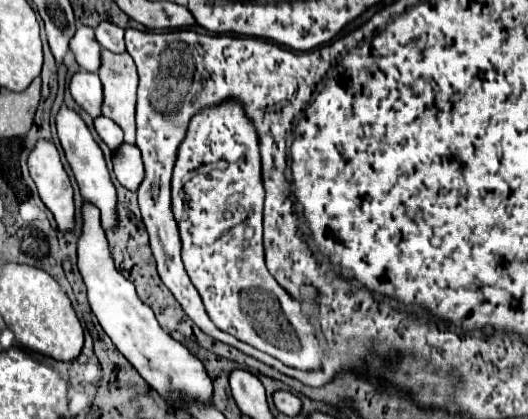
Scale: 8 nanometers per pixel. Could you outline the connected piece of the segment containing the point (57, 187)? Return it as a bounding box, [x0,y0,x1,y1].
[29,141,75,231]

